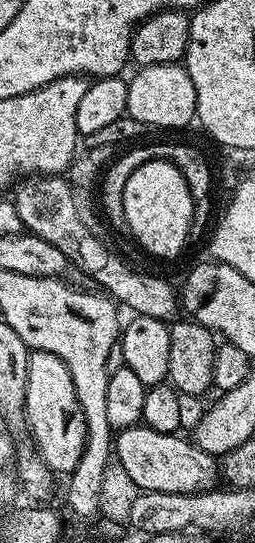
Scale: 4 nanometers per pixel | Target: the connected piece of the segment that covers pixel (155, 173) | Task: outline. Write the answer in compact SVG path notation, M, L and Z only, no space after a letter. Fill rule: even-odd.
M149 161L144 163L144 167L136 167L128 183L124 183L122 219L125 228L130 228L130 233L138 240L139 247L154 257L174 257L185 247L186 240L190 237L190 224L194 221L194 208L196 202L192 191L188 191L184 175L180 175L178 168L167 161Z

